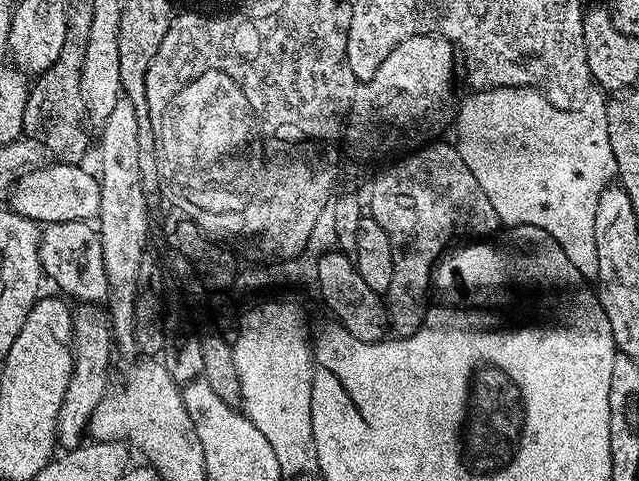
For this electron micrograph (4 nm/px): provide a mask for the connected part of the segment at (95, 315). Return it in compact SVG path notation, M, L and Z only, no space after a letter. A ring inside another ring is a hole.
M86 304L73 315L72 343L73 367L63 403L60 404L59 419L56 421L57 445L65 451L75 449L83 442L89 422L107 392L105 379L109 375L109 347L111 349L110 323L96 304Z

